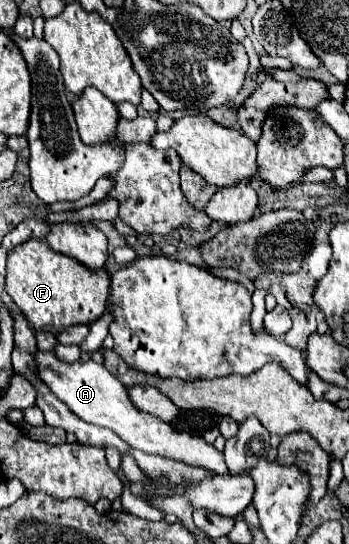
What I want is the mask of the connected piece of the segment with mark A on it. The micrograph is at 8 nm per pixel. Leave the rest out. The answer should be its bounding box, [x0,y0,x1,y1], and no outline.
[34,349,228,475]

